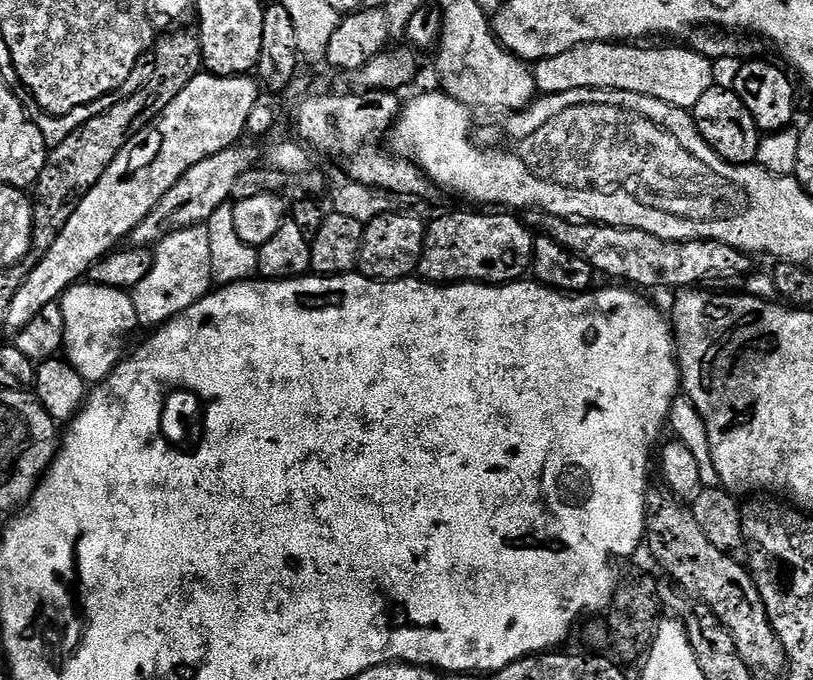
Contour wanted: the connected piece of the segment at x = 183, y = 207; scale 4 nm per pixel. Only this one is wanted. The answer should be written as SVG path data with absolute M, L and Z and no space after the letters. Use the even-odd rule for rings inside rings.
M237 142L231 148L222 150L202 162L198 166L190 166L178 182L154 206L154 210L132 231L131 243L136 246L155 246L164 236L196 224L207 225L211 215L224 203L230 200L231 187L242 174L257 167L260 152L252 144Z

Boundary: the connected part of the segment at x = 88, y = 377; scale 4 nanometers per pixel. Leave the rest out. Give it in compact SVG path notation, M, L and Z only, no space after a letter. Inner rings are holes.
M91 282L72 285L59 301L64 319L66 359L82 374L89 385L95 386L109 376L125 355L124 343L132 331L137 331L134 302L125 289L111 288Z

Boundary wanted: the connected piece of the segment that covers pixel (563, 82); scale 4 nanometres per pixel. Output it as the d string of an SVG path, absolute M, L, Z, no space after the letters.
M603 40L602 42L594 42L593 44L579 44L574 46L570 50L566 50L562 54L554 54L554 58L546 58L545 60L537 60L534 64L534 71L536 74L536 90L537 93L545 96L557 96L558 94L566 94L570 90L582 90L583 88L593 88L594 90L606 90L607 92L625 92L626 94L642 94L646 98L658 98L658 102L666 102L670 106L675 108L682 108L685 110L691 110L694 105L702 99L702 94L706 94L706 90L710 90L714 86L712 80L716 76L713 61L709 60L707 56L698 54L689 50L687 47L684 48L640 48L644 46L637 46L632 42L609 42Z

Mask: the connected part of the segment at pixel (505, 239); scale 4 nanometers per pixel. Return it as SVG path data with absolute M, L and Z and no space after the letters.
M500 210L472 211L476 212L437 215L431 221L433 224L427 225L419 275L441 286L461 282L499 286L523 281L532 267L533 229L527 223L524 225L516 216L503 216L496 212Z

